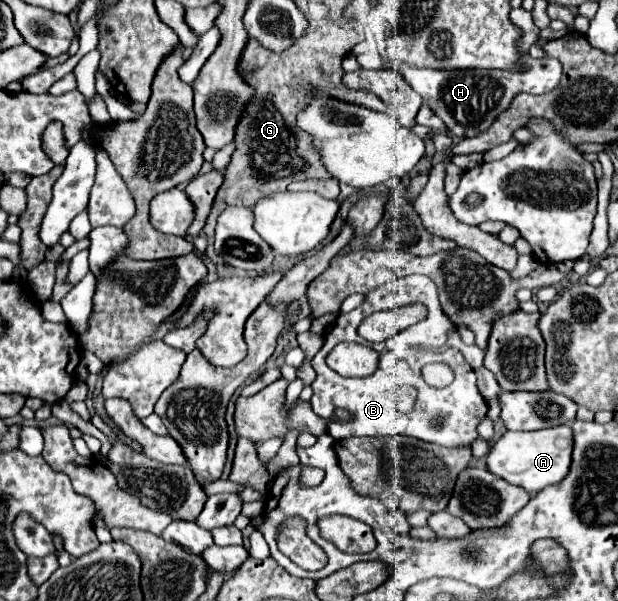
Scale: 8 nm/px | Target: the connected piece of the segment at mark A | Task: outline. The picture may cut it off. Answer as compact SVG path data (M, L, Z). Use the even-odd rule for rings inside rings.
M554 426L546 430L534 432L504 432L486 454L486 468L504 478L506 482L524 488L528 494L536 494L542 488L560 482L568 468L572 456L572 428L570 426Z

